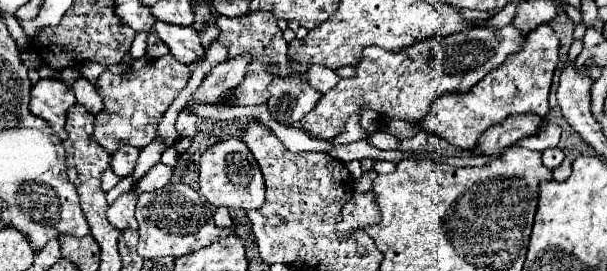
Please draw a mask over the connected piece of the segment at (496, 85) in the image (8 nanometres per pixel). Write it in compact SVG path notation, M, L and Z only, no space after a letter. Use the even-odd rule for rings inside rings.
M541 24L541 28L535 28L527 34L527 46L523 46L519 54L507 58L499 70L493 70L483 80L479 80L467 94L463 94L463 98L459 98L459 94L443 94L443 98L439 98L439 102L435 102L431 108L431 114L427 114L427 118L421 122L421 130L437 134L453 146L473 150L479 136L487 128L503 122L507 116L527 112L547 118L547 98L557 62L559 38L547 24Z

